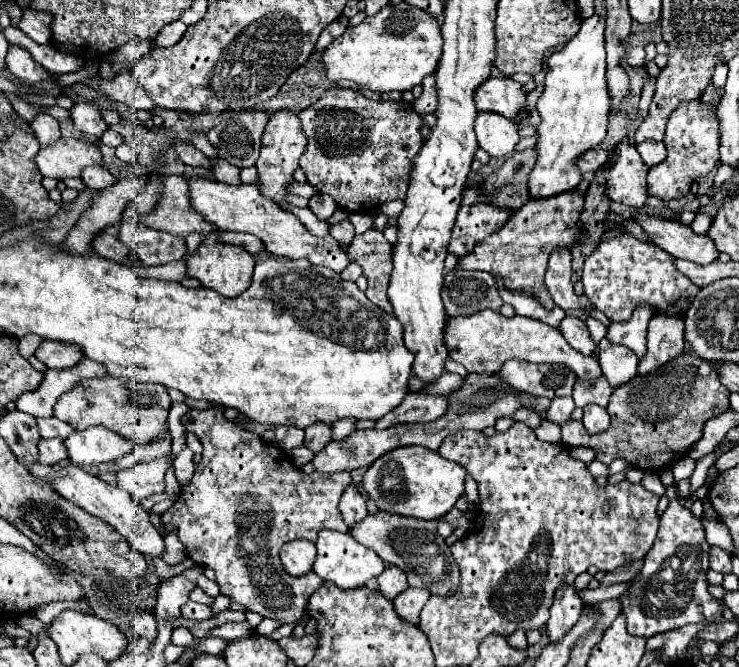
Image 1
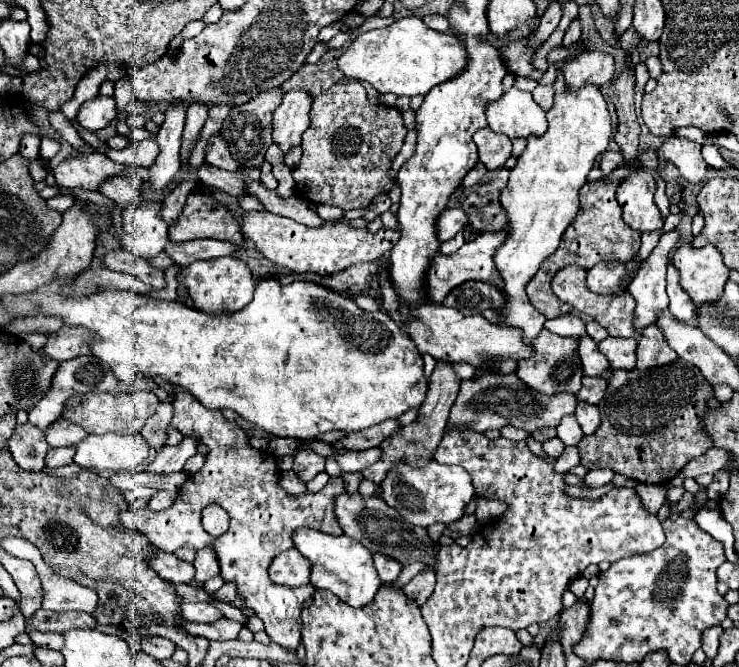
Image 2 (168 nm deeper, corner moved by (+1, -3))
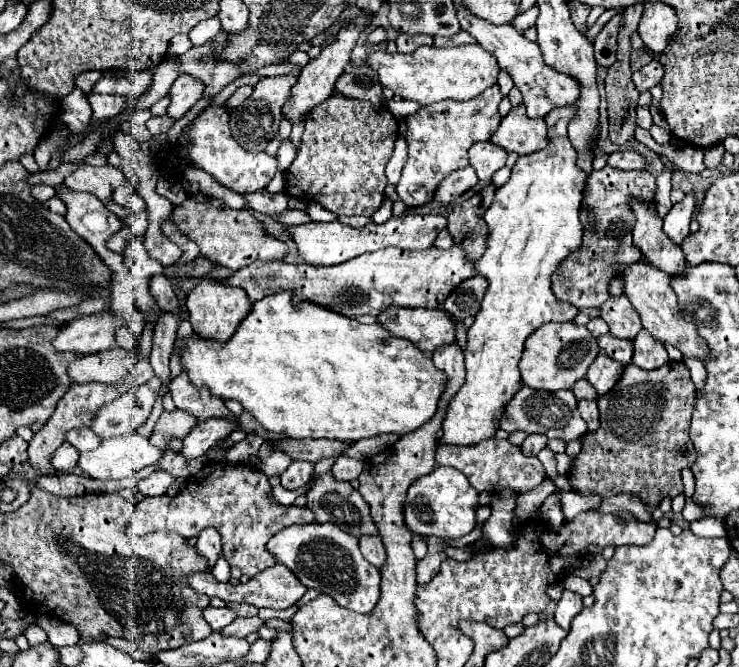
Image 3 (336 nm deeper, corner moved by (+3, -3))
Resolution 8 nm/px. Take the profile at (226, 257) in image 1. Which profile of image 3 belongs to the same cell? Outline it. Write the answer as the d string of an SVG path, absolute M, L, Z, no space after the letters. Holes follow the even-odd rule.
M203 277L189 291L187 309L189 309L189 321L193 325L193 333L201 337L213 337L213 339L219 337L221 341L225 341L233 335L233 329L237 329L237 323L251 311L251 303L249 303L247 293L241 287L227 285L221 279Z

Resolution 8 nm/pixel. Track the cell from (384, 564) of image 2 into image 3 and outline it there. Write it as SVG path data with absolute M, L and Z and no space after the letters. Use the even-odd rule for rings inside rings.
M367 537L367 539L359 539L359 545L361 545L361 553L363 557L375 565L377 569L381 569L385 565L385 559L387 559L387 553L385 553L385 545L381 543L379 537Z

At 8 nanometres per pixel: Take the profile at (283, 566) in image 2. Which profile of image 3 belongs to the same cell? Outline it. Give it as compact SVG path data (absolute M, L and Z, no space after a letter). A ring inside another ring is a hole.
M277 563L265 571L261 571L257 577L249 579L247 583L219 583L209 571L197 571L197 573L189 573L187 575L189 587L193 587L193 591L197 593L205 593L207 597L221 597L227 603L249 603L255 607L269 607L269 609L287 609L291 605L295 605L307 591L307 587L297 579L297 575L293 575L293 571L289 567L285 567L283 563Z

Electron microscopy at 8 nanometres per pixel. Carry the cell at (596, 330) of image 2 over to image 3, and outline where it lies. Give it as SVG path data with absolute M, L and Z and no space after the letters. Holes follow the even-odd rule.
M597 317L597 319L591 319L591 321L587 323L587 329L591 331L591 335L593 335L593 337L599 337L599 335L605 335L605 333L609 333L609 327L607 327L607 323L605 323L601 317Z

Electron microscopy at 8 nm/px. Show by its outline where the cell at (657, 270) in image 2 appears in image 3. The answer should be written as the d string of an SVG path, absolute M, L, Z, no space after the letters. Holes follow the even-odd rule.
M689 191L685 195L685 199L679 201L679 203L675 203L671 207L671 211L665 215L665 219L663 219L663 231L667 233L667 237L675 245L681 245L683 239L689 235L689 223L691 223L693 209L695 209L695 195L693 195L693 191Z

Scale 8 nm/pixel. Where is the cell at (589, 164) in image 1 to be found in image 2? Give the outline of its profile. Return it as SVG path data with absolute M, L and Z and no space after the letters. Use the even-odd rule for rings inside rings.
M605 151L601 155L601 169L603 171L613 171L615 167L623 167L625 159L621 153L615 153L615 151Z

